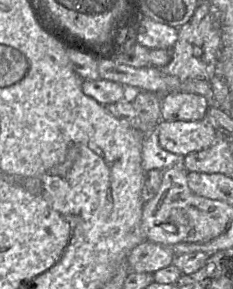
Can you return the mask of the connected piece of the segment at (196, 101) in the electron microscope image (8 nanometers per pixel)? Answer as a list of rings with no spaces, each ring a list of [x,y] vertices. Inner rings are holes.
[[[195,93],[163,94],[161,101],[161,120],[199,121],[206,117],[210,99]]]

